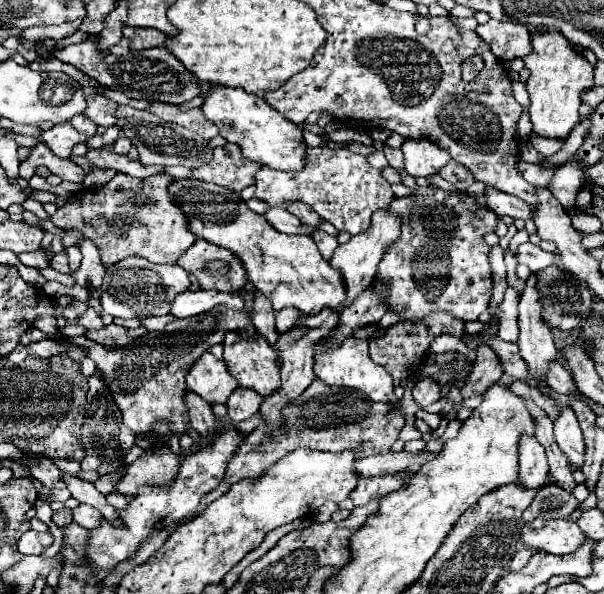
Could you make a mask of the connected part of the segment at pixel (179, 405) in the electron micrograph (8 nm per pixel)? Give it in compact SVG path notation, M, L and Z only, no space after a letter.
M251 295L247 299L245 309L241 311L231 311L225 309L225 305L221 305L203 315L175 321L155 335L147 333L145 337L121 349L107 349L91 341L89 347L91 359L95 361L105 385L111 389L113 399L123 413L123 423L137 435L151 431L151 427L157 421L169 423L171 433L177 435L187 433L189 411L185 405L185 395L187 395L185 375L189 373L189 367L205 351L211 351L213 345L219 345L225 333L229 331L237 331L239 335L253 333L253 323L249 321L249 313L251 313Z

